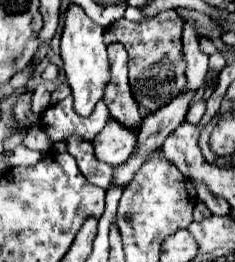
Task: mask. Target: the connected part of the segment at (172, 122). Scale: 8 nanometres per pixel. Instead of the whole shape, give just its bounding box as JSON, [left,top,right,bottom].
[115,90,197,184]

